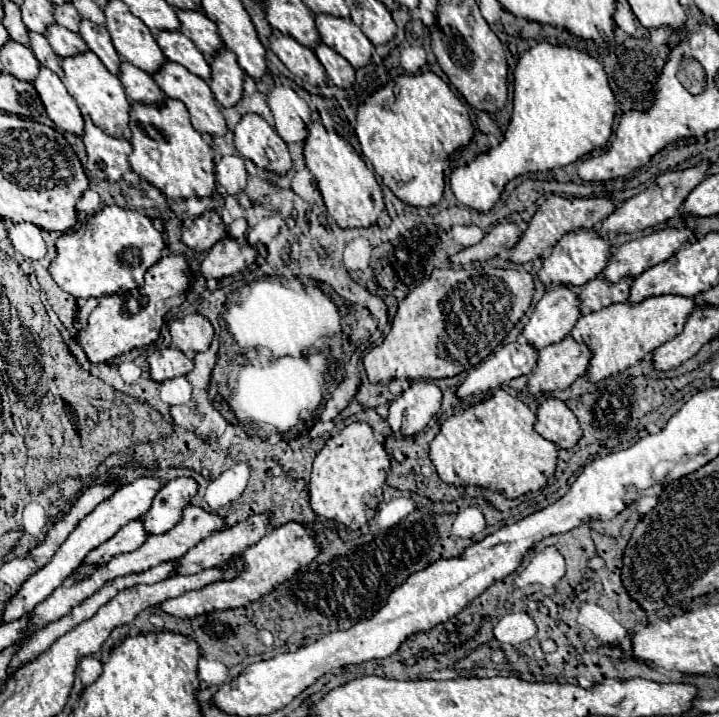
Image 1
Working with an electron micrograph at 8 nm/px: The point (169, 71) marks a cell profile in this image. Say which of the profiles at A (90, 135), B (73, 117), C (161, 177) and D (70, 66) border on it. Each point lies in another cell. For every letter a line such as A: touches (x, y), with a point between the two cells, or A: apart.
A: apart
B: apart
C: touches (187, 111)
D: apart

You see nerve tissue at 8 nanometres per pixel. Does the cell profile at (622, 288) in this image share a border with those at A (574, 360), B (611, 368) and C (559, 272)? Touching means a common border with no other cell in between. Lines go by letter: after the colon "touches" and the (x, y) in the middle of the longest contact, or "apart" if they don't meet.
A: apart
B: touches (605, 307)
C: touches (587, 282)

